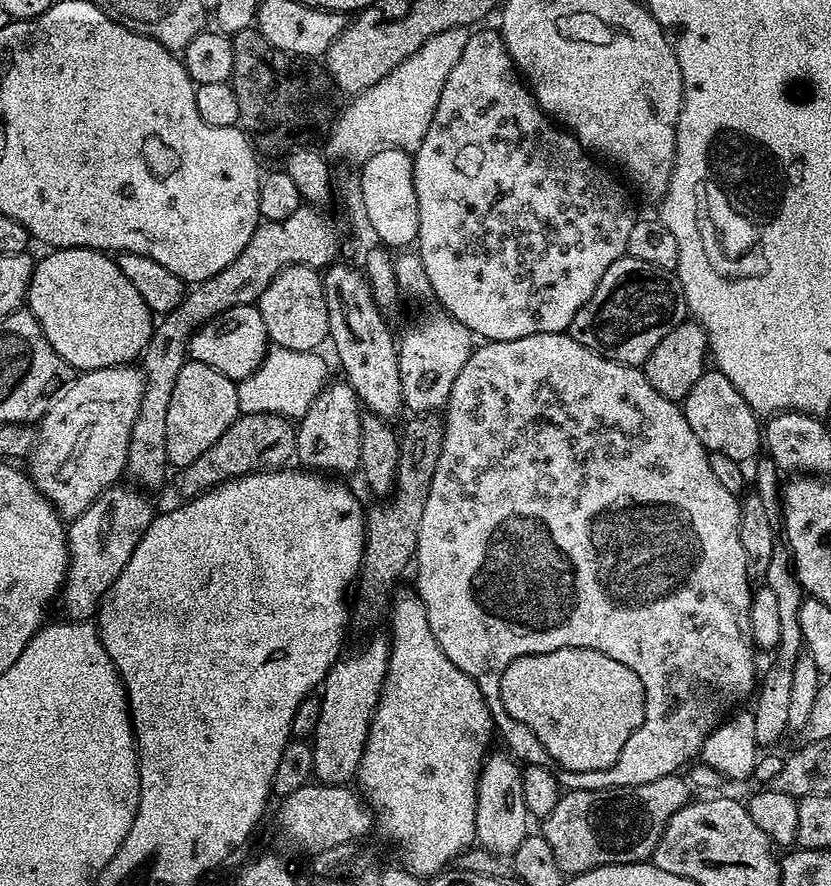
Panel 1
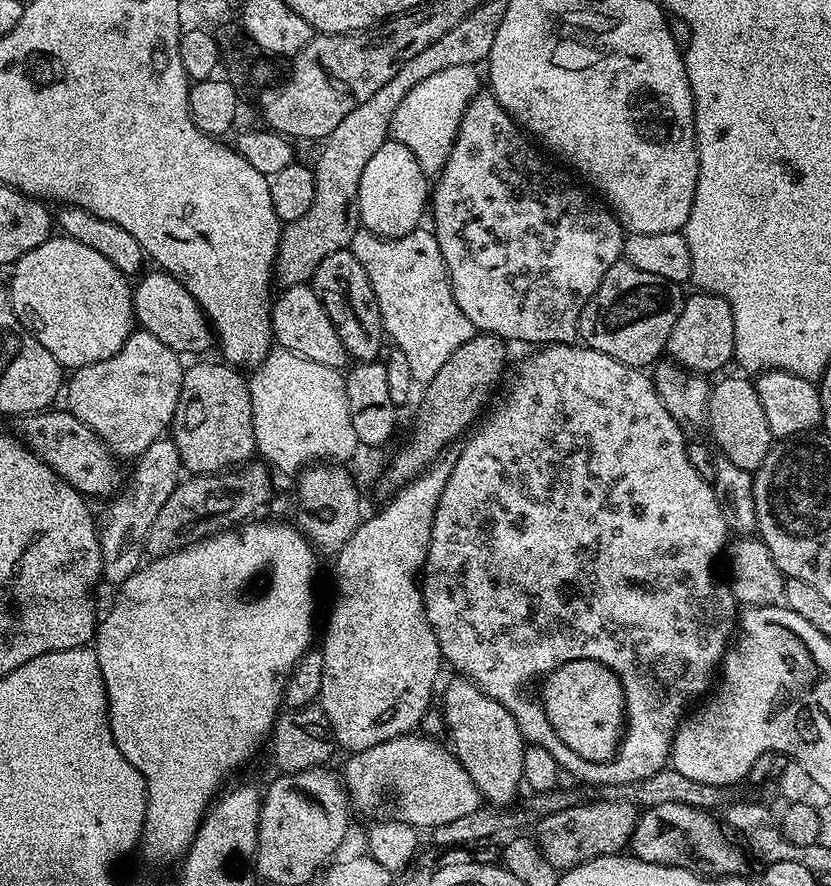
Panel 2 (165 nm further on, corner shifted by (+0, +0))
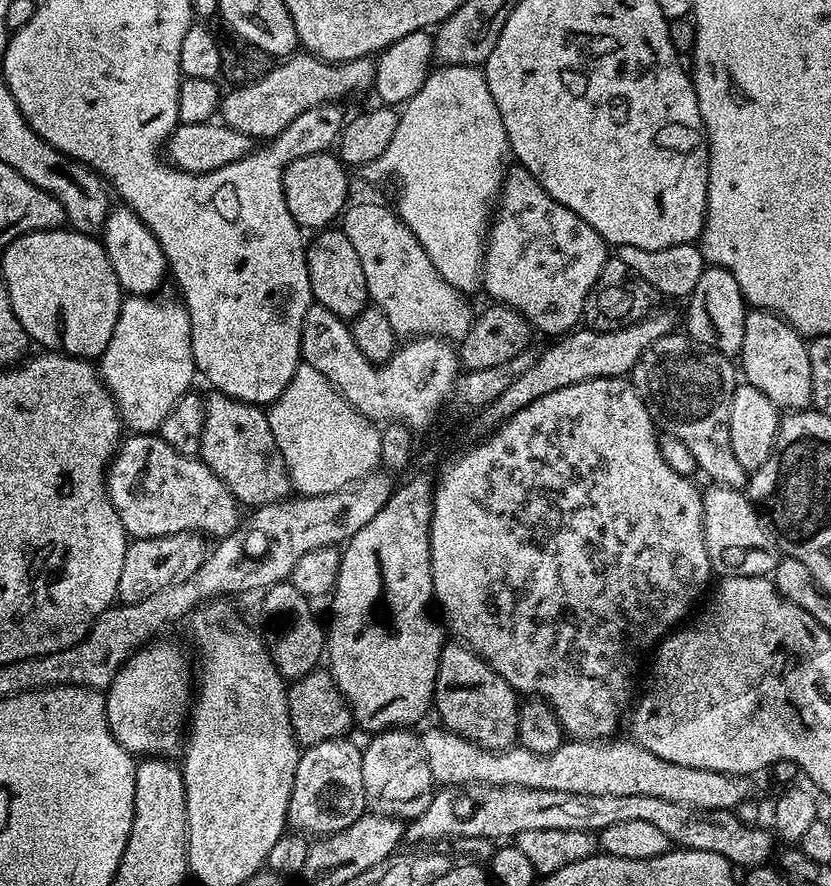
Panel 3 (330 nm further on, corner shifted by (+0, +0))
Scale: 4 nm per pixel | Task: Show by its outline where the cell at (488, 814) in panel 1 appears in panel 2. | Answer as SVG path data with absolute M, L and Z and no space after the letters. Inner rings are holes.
M456 678L444 692L442 719L446 736L452 739L451 747L474 786L478 786L481 797L492 806L511 805L517 799L516 791L522 788L522 758L526 747L514 714L494 702L477 685Z

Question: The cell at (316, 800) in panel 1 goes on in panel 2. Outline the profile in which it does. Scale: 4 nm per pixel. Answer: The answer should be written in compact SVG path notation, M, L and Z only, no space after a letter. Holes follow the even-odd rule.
M409 734L395 736L386 742L378 742L378 746L370 746L361 752L353 752L347 758L342 771L344 787L348 790L348 799L353 805L356 804L362 811L368 812L376 808L384 800L387 792L396 795L395 815L405 824L411 824L417 830L431 830L438 826L446 826L446 822L455 822L466 814L474 814L482 806L482 797L478 786L466 774L466 770L460 765L455 751L443 748L439 739L429 738L424 734Z

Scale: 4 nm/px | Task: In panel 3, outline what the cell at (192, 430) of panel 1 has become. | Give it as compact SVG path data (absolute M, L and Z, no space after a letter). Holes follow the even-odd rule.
M219 394L207 397L204 400L204 425L198 456L206 466L210 466L210 470L214 470L214 474L218 474L218 478L222 478L222 482L226 482L226 486L236 495L241 505L277 504L280 500L289 499L293 491L286 462L283 461L283 456L270 430L268 413L259 404L247 404Z

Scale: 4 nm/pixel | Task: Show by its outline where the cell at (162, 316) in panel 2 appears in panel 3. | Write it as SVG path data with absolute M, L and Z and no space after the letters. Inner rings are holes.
M127 206L113 207L108 213L108 222L102 233L102 243L110 262L114 266L114 274L118 278L121 289L128 296L151 296L159 293L164 284L164 276L169 275L168 259L162 254L162 246L158 246L158 238Z

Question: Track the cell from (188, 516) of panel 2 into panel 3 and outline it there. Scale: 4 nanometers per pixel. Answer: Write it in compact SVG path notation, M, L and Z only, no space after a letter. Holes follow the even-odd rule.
M179 532L166 534L158 538L132 540L126 550L126 562L122 562L122 578L118 578L116 591L119 603L133 604L146 598L150 594L158 594L158 590L166 590L166 586L174 586L186 582L198 566L202 566L204 557L210 548L205 537L198 532Z

